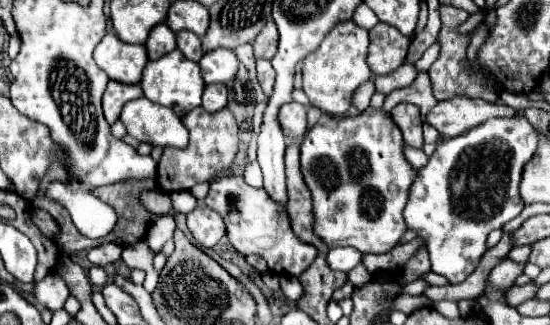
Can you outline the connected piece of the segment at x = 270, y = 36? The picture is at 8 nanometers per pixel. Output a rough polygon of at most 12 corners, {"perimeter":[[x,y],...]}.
{"perimeter":[[269,20],[253,48],[255,58],[271,60],[277,52],[277,26]]}

